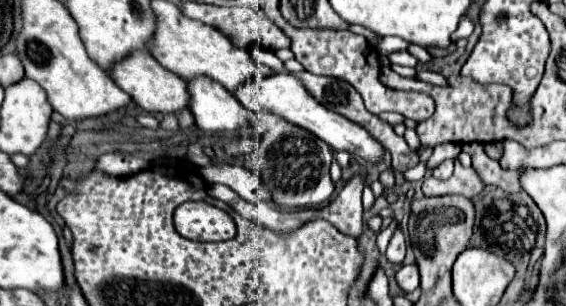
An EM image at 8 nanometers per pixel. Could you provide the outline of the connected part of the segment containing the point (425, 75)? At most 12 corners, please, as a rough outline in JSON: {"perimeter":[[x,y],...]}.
{"perimeter":[[429,70],[417,71],[416,77],[433,85],[447,86],[446,78]]}

